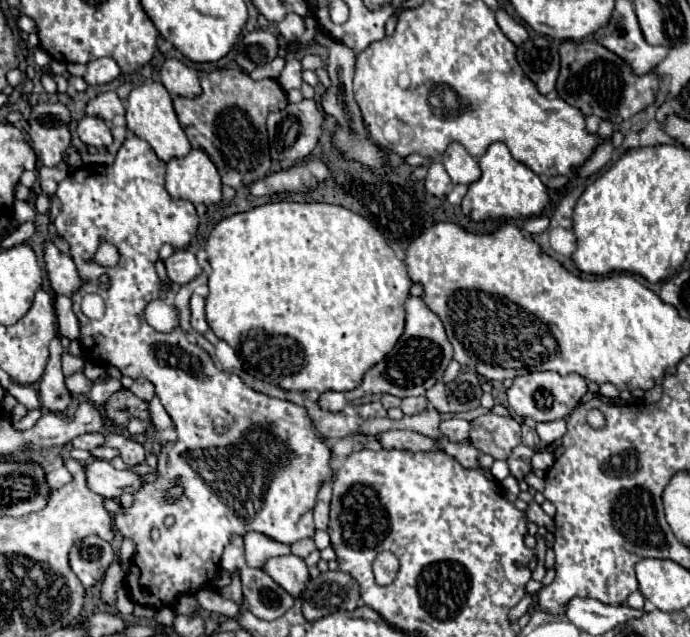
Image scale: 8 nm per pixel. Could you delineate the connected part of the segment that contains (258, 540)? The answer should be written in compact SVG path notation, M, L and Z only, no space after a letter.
M246 532L244 544L246 544L246 564L250 568L260 568L270 556L290 554L288 544L276 542L270 536L260 534L260 532Z

